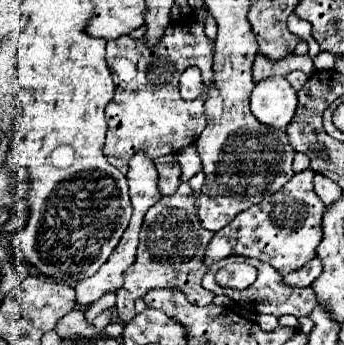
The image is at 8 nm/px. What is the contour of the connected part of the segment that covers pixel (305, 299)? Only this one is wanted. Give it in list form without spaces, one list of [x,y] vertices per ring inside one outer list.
[[[235,258],[237,262],[249,262],[253,264],[257,270],[259,270],[259,276],[257,280],[247,288],[247,290],[229,290],[229,288],[221,288],[215,284],[215,272],[219,266],[211,266],[207,270],[207,274],[203,276],[203,288],[213,292],[215,296],[229,296],[235,304],[247,308],[249,312],[255,312],[255,314],[273,314],[273,316],[283,316],[283,314],[293,314],[297,318],[301,316],[309,316],[309,312],[317,306],[317,298],[315,298],[315,292],[313,288],[297,288],[297,286],[289,286],[289,284],[283,284],[283,276],[267,262],[261,262],[261,260],[253,260],[253,258]]]

